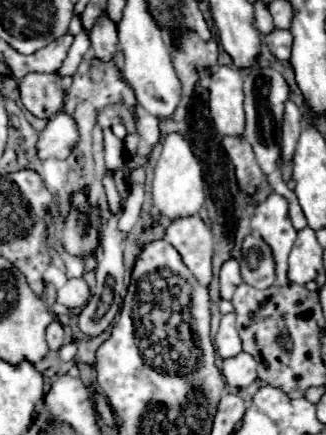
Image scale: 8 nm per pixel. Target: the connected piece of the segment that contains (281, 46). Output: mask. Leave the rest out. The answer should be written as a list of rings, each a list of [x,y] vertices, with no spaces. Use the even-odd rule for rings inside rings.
[[[275,28],[273,32],[263,36],[265,44],[269,46],[269,50],[273,52],[275,58],[279,60],[287,60],[291,56],[291,48],[293,48],[293,34],[289,30],[281,30]]]

